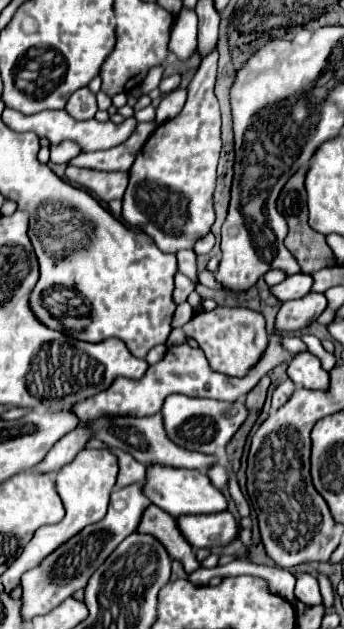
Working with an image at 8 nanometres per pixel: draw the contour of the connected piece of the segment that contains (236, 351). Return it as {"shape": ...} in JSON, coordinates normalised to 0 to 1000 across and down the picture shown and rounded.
{"shape":[[[625,488],[619,494],[573,498],[538,517],[503,523],[480,548],[503,552],[544,545],[549,539],[573,542],[573,548],[590,555],[613,587],[648,596],[712,596],[747,577],[753,561],[782,542],[770,504],[718,488]]]}

